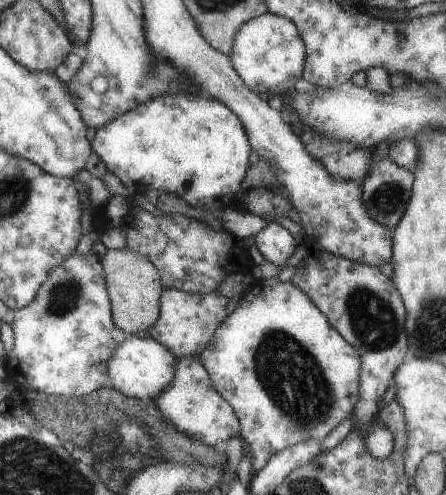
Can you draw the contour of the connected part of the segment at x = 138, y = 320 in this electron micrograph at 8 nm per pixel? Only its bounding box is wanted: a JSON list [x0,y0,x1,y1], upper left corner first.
[101,248,164,335]

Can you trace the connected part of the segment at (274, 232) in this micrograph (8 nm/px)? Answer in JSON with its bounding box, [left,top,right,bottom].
[254,222,296,268]

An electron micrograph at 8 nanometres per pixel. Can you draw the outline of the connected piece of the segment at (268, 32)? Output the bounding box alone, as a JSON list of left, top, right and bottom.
[229,12,306,96]

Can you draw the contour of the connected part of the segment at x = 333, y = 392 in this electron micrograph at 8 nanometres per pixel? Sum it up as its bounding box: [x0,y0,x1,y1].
[199,276,361,476]

